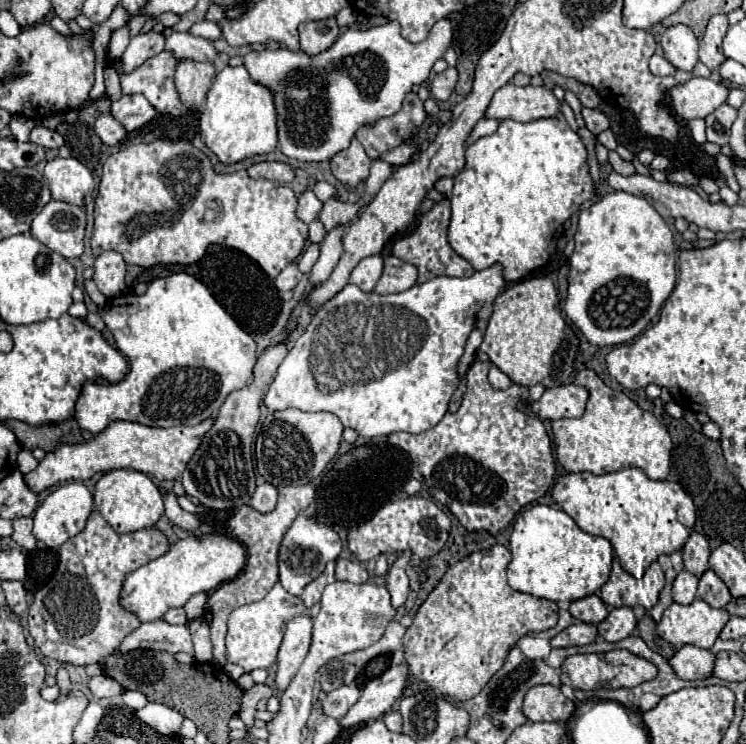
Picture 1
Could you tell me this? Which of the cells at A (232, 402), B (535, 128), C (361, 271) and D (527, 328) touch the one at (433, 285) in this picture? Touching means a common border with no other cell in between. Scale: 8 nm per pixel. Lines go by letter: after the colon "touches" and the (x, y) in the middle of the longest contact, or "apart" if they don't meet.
A: touches (274, 374)
B: touches (495, 266)
C: touches (360, 288)
D: touches (499, 293)

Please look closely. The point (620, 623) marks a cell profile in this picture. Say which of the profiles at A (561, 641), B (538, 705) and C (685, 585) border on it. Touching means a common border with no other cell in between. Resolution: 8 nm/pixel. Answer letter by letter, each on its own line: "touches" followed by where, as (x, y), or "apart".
A: touches (597, 631)
B: apart
C: apart

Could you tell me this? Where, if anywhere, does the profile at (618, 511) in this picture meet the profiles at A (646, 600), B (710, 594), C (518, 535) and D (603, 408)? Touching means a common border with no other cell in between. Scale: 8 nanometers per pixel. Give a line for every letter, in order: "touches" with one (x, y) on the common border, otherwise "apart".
A: touches (630, 573)
B: apart
C: touches (583, 529)
D: touches (619, 471)

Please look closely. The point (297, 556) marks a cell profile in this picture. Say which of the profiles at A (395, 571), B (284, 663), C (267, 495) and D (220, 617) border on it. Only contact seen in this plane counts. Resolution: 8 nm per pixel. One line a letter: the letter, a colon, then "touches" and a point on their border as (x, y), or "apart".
A: apart
B: apart
C: apart
D: touches (281, 539)

